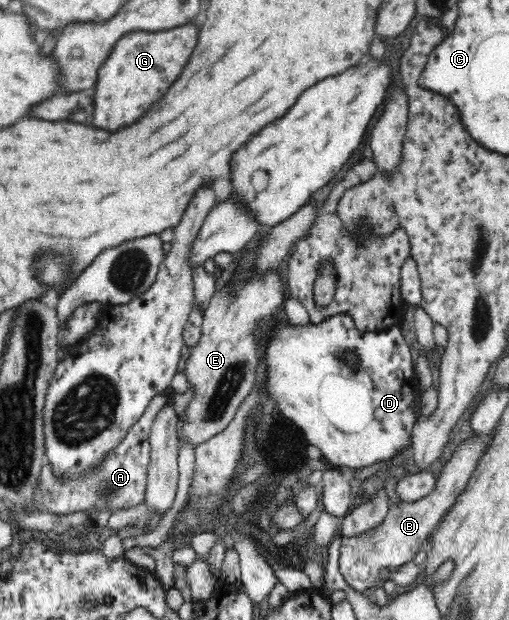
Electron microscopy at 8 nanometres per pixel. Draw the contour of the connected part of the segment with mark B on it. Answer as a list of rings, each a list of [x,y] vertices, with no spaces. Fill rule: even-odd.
[[[473,435],[463,440],[444,465],[434,491],[415,502],[391,503],[388,513],[375,529],[355,537],[343,536],[340,543],[339,570],[346,584],[354,591],[372,589],[376,583],[384,581],[380,575],[388,569],[394,573],[405,563],[410,563],[420,549],[427,547],[428,541],[440,525],[441,517],[456,503],[458,496],[466,489],[471,474],[476,470],[480,457],[485,453],[491,437]]]

